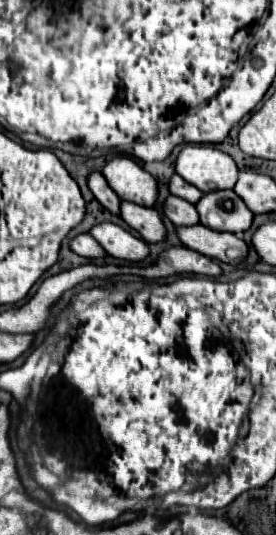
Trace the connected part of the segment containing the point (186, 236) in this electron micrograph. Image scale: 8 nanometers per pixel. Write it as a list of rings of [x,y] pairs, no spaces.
[[[204,225],[178,227],[178,237],[188,249],[196,249],[198,253],[202,253],[206,257],[220,259],[224,263],[228,263],[228,257],[226,257],[228,247],[238,247],[242,251],[248,249],[248,245],[244,243],[242,237],[238,237],[234,233],[220,233],[220,231],[204,227]]]

